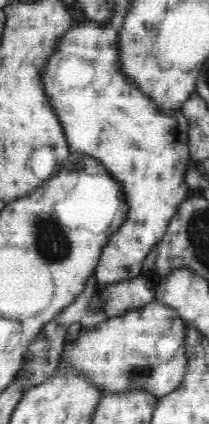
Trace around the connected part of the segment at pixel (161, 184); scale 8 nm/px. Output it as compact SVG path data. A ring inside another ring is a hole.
M76 22L49 56L41 78L53 111L63 125L70 153L87 154L101 161L105 171L121 183L123 200L127 203L127 218L101 250L93 276L99 287L142 276L145 256L158 246L157 242L164 237L171 218L190 189L185 183L185 172L191 160L189 123L181 109L165 113L125 77L119 66L117 42L119 28L116 23L101 26ZM67 60L79 60L77 64L85 60L93 66L93 76L87 80L87 86L81 82L75 84L75 74L73 82L69 80L69 84L65 84L67 76L71 76Z

